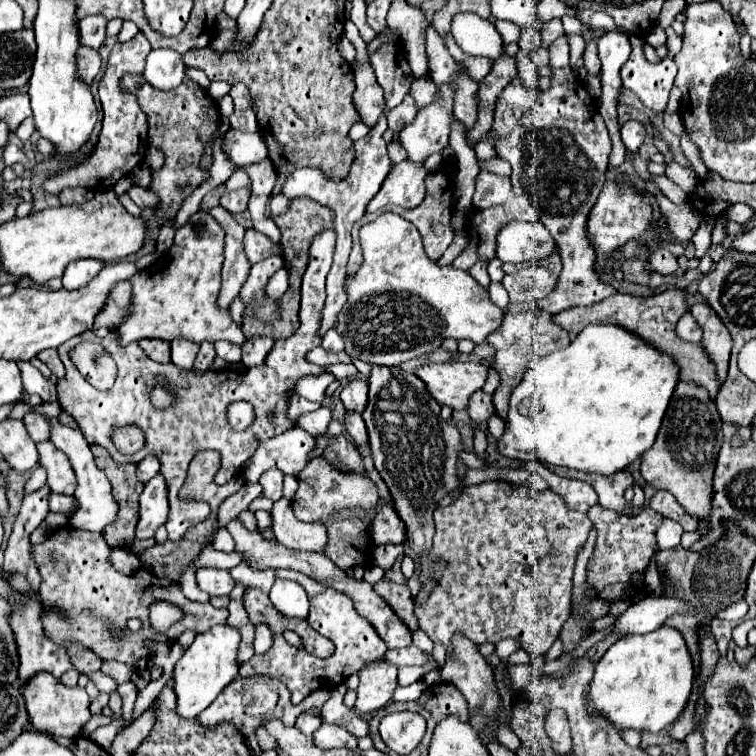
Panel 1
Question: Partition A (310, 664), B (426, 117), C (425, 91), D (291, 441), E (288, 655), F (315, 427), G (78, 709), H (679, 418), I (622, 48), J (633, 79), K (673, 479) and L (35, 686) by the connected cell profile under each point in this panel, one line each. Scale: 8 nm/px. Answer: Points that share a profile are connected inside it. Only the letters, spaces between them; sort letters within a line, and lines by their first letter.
A E
B
C
D
F
G L
H K
I
J

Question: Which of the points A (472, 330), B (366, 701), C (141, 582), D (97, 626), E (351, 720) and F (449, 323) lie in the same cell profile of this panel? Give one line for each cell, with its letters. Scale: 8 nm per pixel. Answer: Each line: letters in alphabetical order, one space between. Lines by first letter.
A F
B
C D
E

